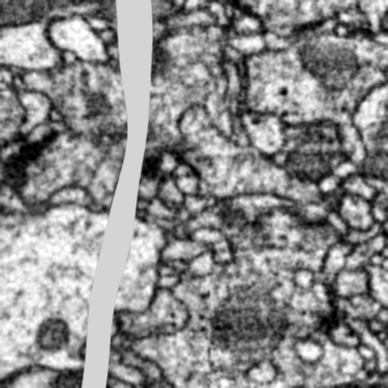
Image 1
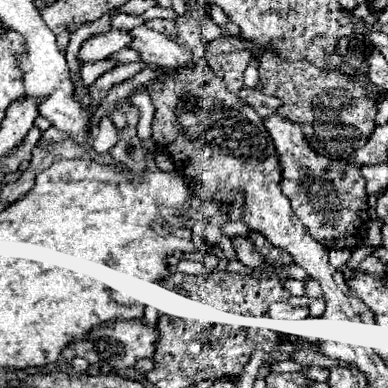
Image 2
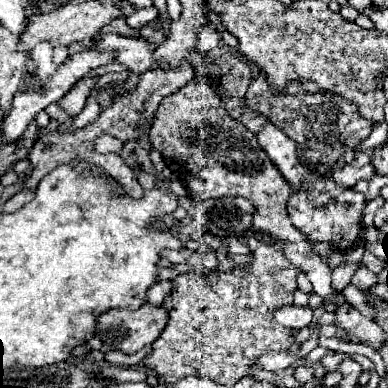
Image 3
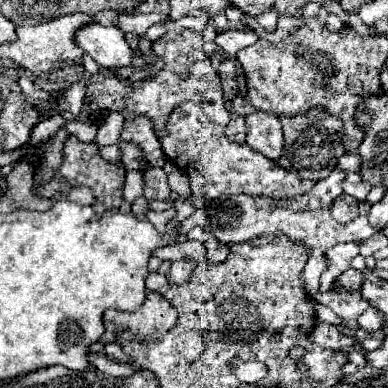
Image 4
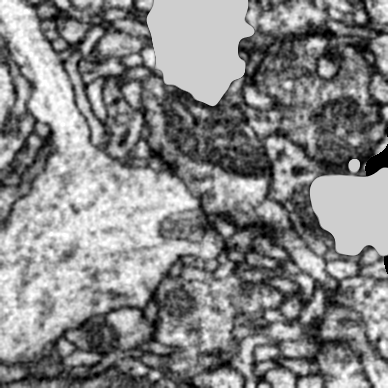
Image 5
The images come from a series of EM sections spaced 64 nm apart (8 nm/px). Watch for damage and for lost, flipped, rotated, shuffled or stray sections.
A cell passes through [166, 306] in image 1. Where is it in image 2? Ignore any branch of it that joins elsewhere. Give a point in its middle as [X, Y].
[120, 345]

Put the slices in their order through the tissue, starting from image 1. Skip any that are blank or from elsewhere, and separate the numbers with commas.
1, 4, 3, 2, 5

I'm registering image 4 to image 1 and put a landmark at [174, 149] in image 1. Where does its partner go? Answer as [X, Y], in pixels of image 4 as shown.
[166, 149]

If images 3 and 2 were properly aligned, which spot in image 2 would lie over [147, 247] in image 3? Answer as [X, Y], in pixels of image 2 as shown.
[148, 243]

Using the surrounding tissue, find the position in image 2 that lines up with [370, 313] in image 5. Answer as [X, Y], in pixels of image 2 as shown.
[371, 304]

